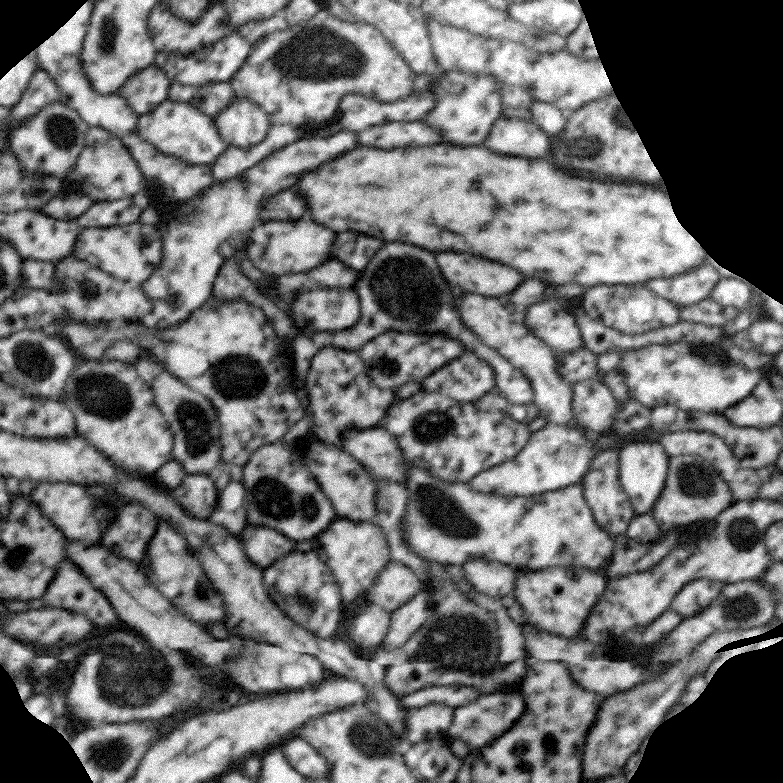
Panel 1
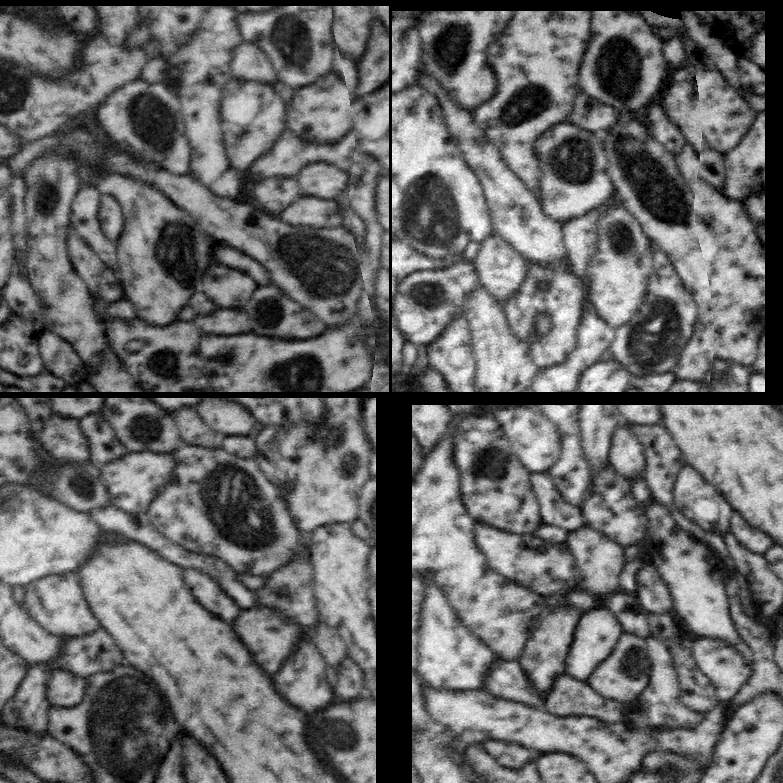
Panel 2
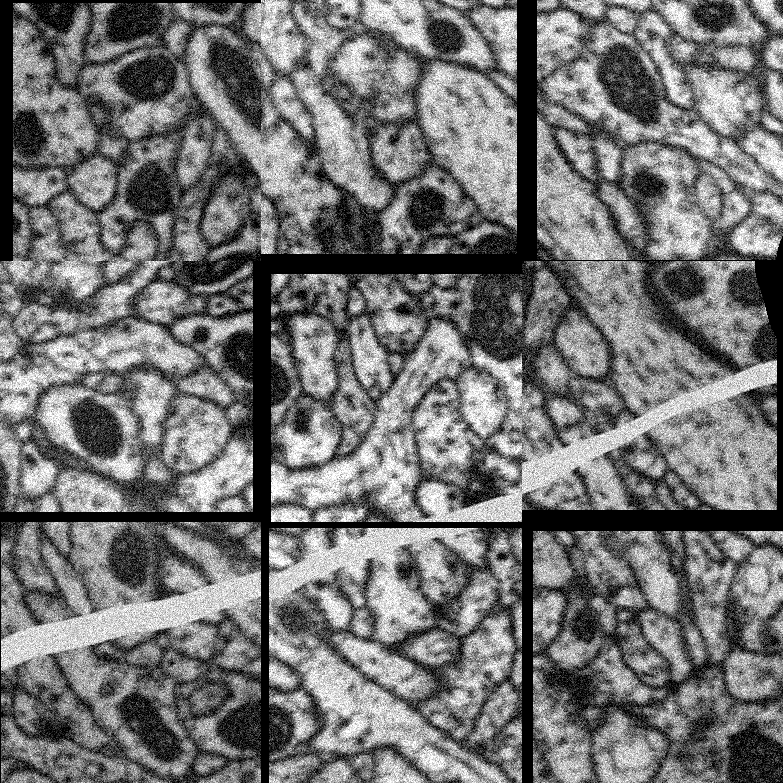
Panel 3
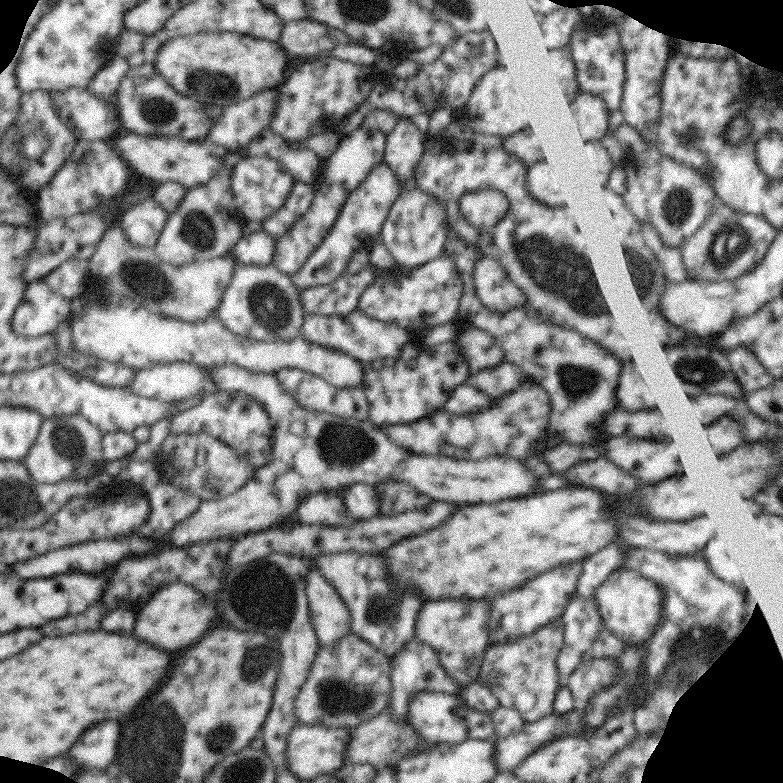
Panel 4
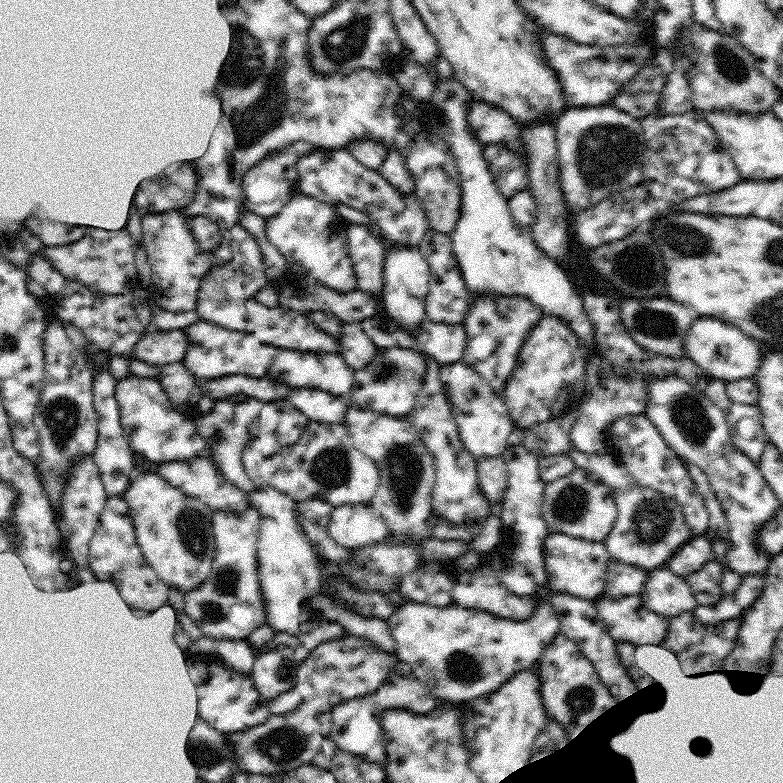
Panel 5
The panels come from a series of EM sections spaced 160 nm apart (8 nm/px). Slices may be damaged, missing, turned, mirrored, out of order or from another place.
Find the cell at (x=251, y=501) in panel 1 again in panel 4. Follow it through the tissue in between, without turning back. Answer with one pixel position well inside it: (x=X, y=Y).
(x=361, y=218)

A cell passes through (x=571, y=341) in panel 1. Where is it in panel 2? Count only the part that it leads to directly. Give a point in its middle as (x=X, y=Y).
(x=626, y=454)

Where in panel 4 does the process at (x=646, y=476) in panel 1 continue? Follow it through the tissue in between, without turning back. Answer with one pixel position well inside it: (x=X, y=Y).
(x=8, y=433)

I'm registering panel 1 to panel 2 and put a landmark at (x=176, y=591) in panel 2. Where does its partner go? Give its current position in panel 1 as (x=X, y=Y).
(x=353, y=159)

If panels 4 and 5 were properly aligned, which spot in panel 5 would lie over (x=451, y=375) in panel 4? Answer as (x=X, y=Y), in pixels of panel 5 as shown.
(x=368, y=173)

